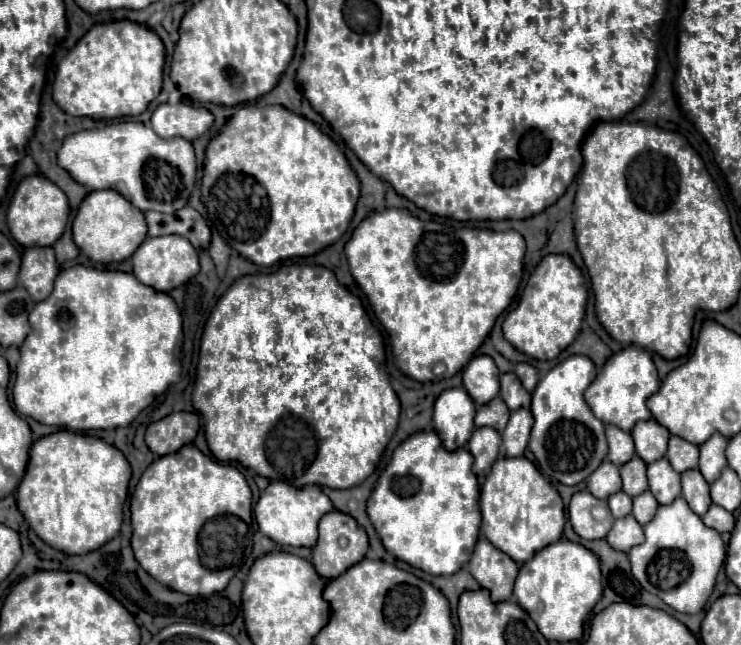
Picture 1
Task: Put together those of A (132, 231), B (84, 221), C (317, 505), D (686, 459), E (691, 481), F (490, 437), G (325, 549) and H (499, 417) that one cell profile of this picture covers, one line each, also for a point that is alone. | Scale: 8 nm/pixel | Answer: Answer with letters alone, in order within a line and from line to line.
A B
C
D
E
F
G
H

